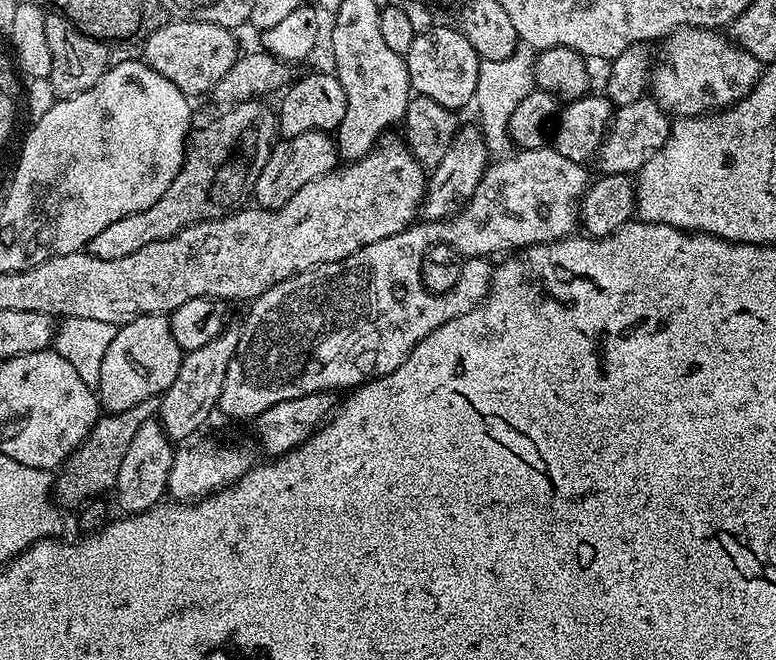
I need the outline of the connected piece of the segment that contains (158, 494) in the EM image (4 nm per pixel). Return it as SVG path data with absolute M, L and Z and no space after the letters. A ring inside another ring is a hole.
M153 418L142 422L142 426L138 426L138 431L126 450L126 458L122 458L122 466L118 469L114 489L116 504L121 508L121 513L145 512L165 499L170 470L175 457L174 441L165 434L159 419Z

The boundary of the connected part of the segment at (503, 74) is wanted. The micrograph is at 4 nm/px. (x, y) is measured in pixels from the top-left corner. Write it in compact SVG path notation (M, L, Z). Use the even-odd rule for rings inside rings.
M518 50L510 58L501 60L481 60L478 70L478 86L474 97L474 109L480 115L478 127L484 135L484 144L493 157L500 158L510 148L508 139L508 123L510 114L514 114L518 102L526 98L526 94L533 91L534 81L532 79L532 65L534 56L531 51Z

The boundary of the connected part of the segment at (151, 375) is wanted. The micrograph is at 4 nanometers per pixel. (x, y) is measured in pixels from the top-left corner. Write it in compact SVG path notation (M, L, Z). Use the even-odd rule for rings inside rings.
M167 315L143 316L134 318L134 322L119 325L114 334L114 342L106 349L106 358L102 358L98 399L105 413L125 412L130 406L138 406L138 402L146 402L159 397L178 378L178 366L184 361L182 349L174 342L174 334L170 334L170 322Z

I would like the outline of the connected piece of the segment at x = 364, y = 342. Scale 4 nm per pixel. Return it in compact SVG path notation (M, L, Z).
M551 146L523 149L522 156L524 156L524 180L508 180L512 176L511 162L508 161L508 158L497 159L495 162L489 163L487 174L478 182L474 194L468 199L468 203L463 205L455 214L444 217L442 220L417 221L397 235L382 238L377 244L362 246L357 252L350 254L350 258L319 264L310 270L298 273L296 276L291 276L289 280L278 282L270 290L266 290L251 301L249 308L252 309L249 310L248 317L244 320L244 328L239 329L240 341L236 347L234 358L230 362L230 370L226 370L226 382L222 382L219 411L221 413L224 411L226 415L233 416L236 420L249 419L248 421L251 421L253 418L261 416L266 410L270 410L270 406L274 406L278 402L286 402L290 398L302 398L306 394L314 394L315 392L332 392L337 390L336 388L351 390L357 387L358 382L367 382L375 377L385 376L394 370L398 370L398 366L402 366L402 362L408 357L410 350L414 350L414 346L418 346L418 342L422 338L426 338L426 334L430 334L434 330L438 330L438 326L442 326L454 318L462 318L462 314L474 310L474 306L482 303L485 294L488 292L488 287L492 285L493 261L465 259L460 266L458 282L453 288L445 292L428 292L421 280L422 262L425 260L425 255L429 249L438 243L448 243L456 252L459 252L461 257L468 258L468 256L492 256L495 252L504 254L509 250L529 248L531 244L545 244L546 242L563 240L564 237L573 235L578 224L580 197L584 195L590 183L587 167L578 162L570 162L570 158L562 158L562 154L558 154Z

